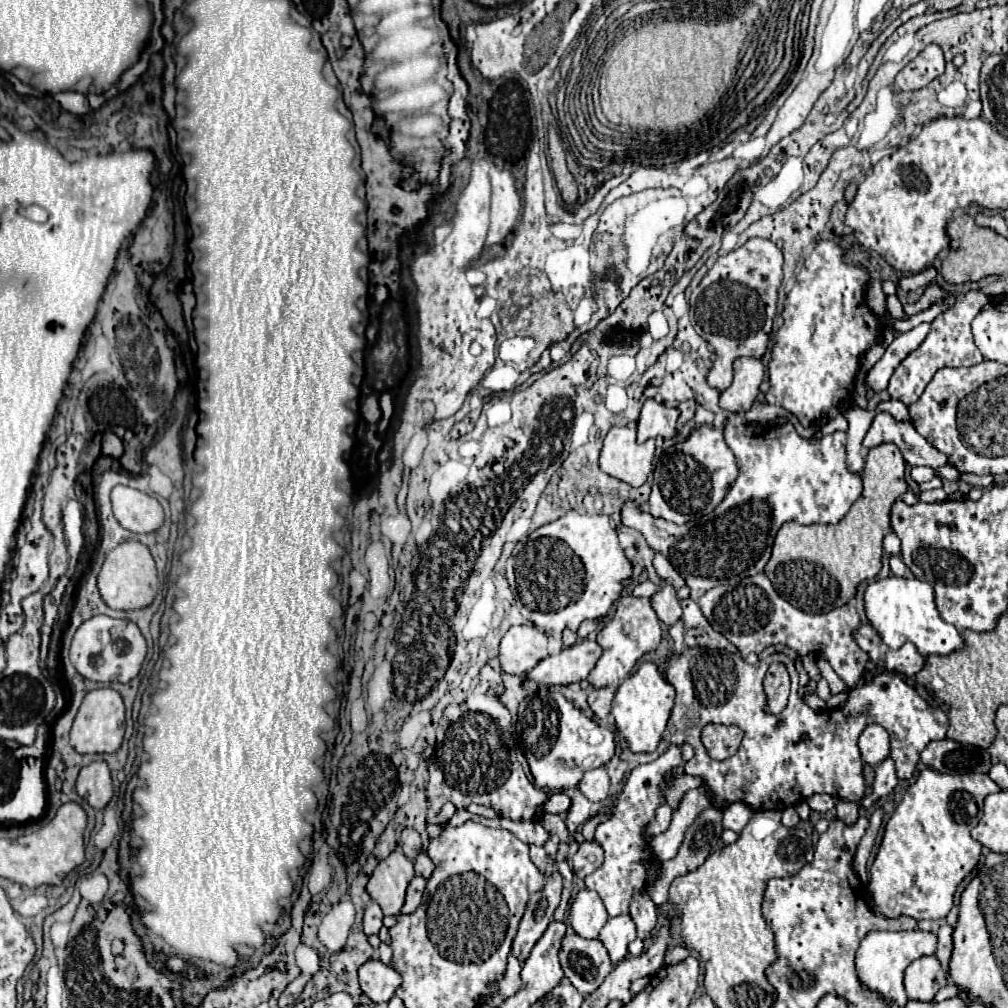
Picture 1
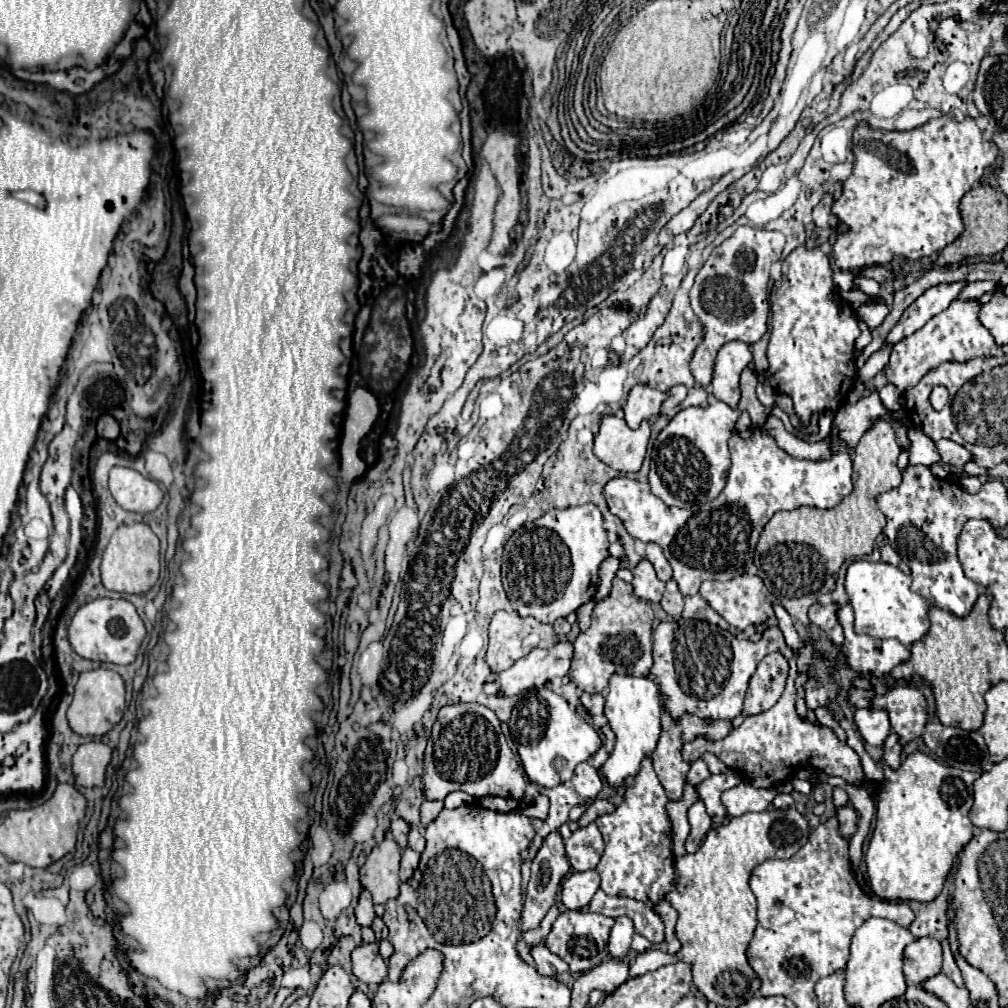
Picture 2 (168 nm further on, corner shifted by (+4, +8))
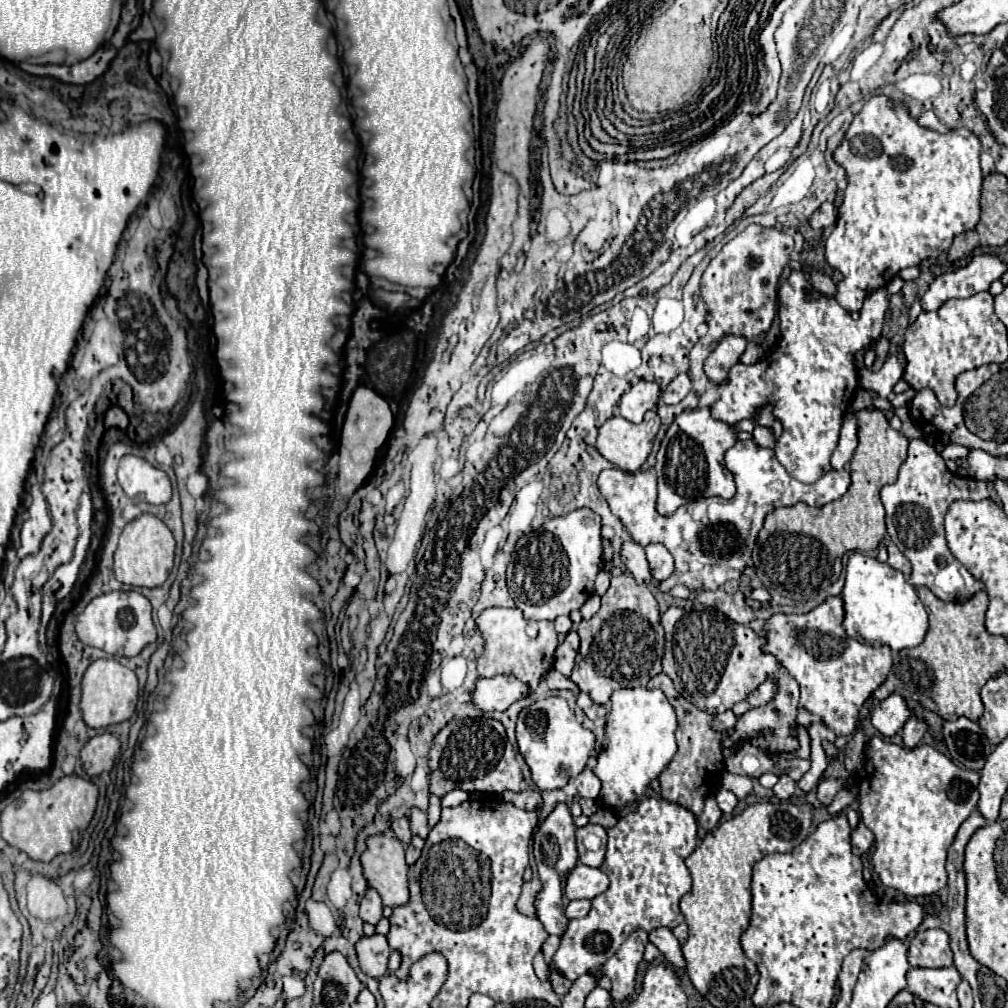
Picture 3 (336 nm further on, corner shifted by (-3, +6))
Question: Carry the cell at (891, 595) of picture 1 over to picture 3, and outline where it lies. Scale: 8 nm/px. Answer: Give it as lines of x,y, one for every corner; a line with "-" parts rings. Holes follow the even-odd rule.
853,553
847,561
847,577
841,593
845,601
843,627
847,635
869,645
889,645
893,651
917,647
927,633
927,613
907,577
887,563
865,553

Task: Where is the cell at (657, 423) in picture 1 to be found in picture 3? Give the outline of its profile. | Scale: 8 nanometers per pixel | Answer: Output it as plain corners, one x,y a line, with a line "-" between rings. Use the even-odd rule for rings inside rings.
639,381
635,383
619,401
621,417
625,417
631,423
641,423
643,415
657,407
661,397
661,389
657,383

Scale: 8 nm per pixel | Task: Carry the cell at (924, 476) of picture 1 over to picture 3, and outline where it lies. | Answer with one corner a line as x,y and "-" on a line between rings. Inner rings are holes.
943,445
943,449
939,451
939,455
943,459
963,459
967,457
969,449
967,447
961,447
961,445

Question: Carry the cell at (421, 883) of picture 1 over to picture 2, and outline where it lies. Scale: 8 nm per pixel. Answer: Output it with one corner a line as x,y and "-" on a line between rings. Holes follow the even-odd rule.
406,847
404,853
402,853
402,861
400,861
400,881
408,881
410,875
414,873
414,869
418,867
418,859
420,859
420,853
416,853
414,849

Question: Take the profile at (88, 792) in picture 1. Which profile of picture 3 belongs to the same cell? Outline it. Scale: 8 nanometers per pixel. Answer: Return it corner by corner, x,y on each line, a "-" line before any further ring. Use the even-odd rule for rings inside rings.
101,733
95,735
87,741
87,745
81,749
81,761
83,761
83,769
89,777
101,775
101,773
109,773
113,769
115,757
119,755
119,739
113,737
111,733

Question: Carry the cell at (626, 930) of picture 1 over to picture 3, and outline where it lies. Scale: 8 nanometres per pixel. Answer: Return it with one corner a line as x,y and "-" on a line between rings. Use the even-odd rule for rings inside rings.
635,929
627,941
621,945
621,949
607,959
605,967
605,975
611,979
613,987
613,999
615,1001
623,1001
627,995
633,993
635,989
635,977
637,977
637,967
643,959
643,951
645,945
649,943
647,939
647,931
643,929

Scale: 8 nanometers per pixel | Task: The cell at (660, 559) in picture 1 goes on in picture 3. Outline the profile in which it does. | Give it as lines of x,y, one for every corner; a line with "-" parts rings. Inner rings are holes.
647,545
645,547
647,561
651,567
651,575
657,581
665,581
673,573
673,555
667,551
665,545

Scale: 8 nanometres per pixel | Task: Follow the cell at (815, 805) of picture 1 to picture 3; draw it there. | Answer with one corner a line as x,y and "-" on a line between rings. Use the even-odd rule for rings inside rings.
823,779
821,783
819,783
819,787
817,787
817,799
823,803
823,805
829,805
831,801
833,801
833,797
835,797
835,793
841,789
841,781
837,781
837,779

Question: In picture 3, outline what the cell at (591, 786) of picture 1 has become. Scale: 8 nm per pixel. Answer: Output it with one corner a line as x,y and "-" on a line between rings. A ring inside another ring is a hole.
587,767
583,769
583,773
579,773
575,779
573,779
575,787
577,787
577,793
581,797
587,797
587,799
597,799
599,797
599,791
601,791
601,781
599,777

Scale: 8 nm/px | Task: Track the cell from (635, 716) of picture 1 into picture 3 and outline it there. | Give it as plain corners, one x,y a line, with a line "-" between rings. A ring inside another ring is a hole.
623,687
617,689
611,695
611,707
607,713
607,739
609,745
607,749
597,757
597,765
593,769
593,773
601,779
601,795
599,795
599,803
605,807
613,807
613,809
621,809
627,803
633,803
635,799
639,799
645,789
649,787
651,779
657,779
659,773
667,767
667,763
671,761
671,757
677,751
677,743
675,743
675,729
677,729
677,719
675,719
675,711
671,707
671,703
667,701
667,697
663,695
661,689
647,689
647,687

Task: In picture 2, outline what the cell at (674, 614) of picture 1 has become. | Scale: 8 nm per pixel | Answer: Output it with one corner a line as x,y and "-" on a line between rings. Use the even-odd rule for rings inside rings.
642,559
638,565
632,567
632,573
634,573
634,579
632,579
634,595
640,599
658,603
662,599
662,593
664,593
664,583
656,577
652,563

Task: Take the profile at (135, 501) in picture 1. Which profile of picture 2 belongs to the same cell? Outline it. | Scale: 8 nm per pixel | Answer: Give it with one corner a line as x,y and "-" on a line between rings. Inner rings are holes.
116,465
110,473
110,493
120,507
136,513
154,511
164,497
156,481
120,465

